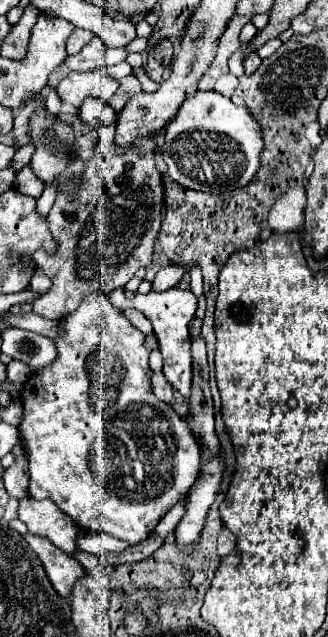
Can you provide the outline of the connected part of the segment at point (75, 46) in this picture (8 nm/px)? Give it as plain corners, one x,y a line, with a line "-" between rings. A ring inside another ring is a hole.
74,29
72,35
68,37
68,45
66,45
68,55
78,53
88,41
92,41
92,37
94,37
94,33
88,33
88,29

